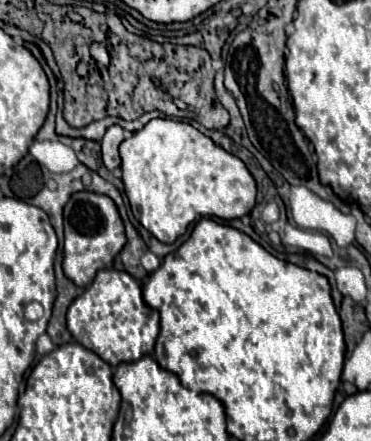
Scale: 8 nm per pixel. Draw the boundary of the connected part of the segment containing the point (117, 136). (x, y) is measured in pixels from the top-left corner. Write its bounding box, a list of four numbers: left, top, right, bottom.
[101,125,125,171]

